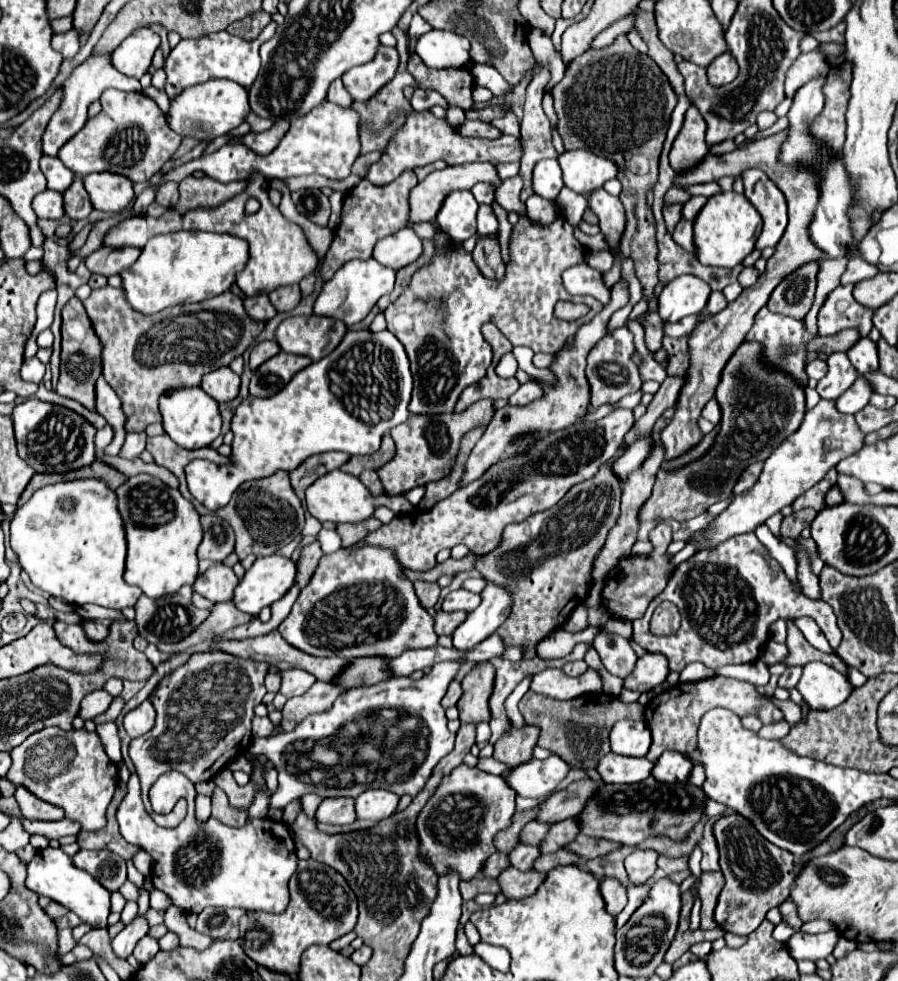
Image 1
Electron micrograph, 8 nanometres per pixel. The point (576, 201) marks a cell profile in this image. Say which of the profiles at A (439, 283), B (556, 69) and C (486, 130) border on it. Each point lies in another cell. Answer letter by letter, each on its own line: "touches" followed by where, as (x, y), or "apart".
A: touches (567, 219)
B: apart
C: apart

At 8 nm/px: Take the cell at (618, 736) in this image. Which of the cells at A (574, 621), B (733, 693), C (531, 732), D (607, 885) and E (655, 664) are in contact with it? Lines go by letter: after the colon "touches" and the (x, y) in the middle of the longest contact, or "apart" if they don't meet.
A: apart
B: touches (650, 735)
C: apart
D: apart
E: apart

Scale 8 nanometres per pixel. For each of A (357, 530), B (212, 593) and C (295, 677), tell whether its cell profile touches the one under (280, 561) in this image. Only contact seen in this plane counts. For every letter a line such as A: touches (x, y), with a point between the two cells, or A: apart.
A: apart
B: touches (235, 589)
C: apart

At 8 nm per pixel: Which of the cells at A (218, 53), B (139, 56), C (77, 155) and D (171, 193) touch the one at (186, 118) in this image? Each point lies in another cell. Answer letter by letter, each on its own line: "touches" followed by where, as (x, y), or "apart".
A: touches (210, 80)
B: apart
C: touches (172, 128)
D: apart

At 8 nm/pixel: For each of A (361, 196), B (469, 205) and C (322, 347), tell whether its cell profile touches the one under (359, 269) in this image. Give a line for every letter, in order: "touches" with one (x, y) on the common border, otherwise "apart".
A: touches (346, 262)
B: apart
C: touches (333, 318)

